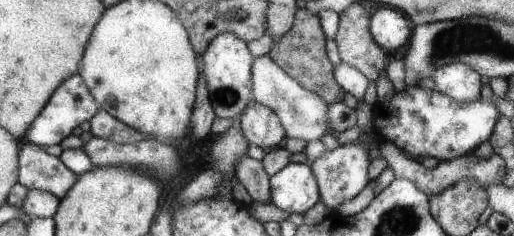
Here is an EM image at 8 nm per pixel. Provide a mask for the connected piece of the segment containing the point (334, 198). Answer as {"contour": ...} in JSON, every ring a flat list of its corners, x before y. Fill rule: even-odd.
{"contour":[[371,131,369,137,361,145,357,141,354,144,339,144,338,147,332,150,325,150,320,153,319,157,309,163,314,176,317,178,320,199,327,207,329,216,337,215,335,213,336,207,341,205,341,202,355,197,368,184,367,166,370,162,367,159,367,149,371,145,377,145,378,143,379,140]]}

